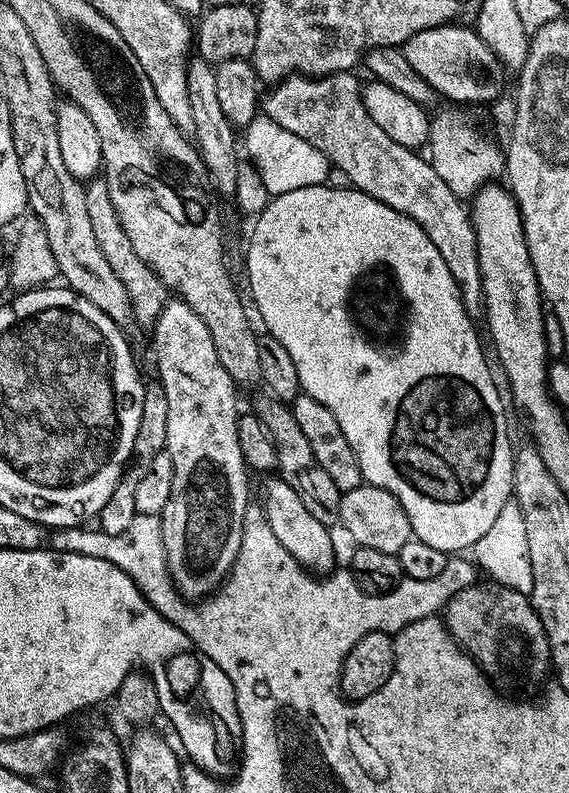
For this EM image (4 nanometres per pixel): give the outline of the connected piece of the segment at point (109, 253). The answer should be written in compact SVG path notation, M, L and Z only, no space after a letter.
M100 178L93 179L87 185L86 191L88 194L86 210L90 210L90 226L94 226L94 238L98 238L98 246L102 250L106 262L110 262L110 270L114 270L114 274L118 274L118 282L122 282L122 286L126 286L126 294L130 297L130 306L132 307L132 319L137 325L141 324L145 330L151 329L155 325L156 319L162 314L164 305L168 303L170 291L159 280L158 274L142 262L137 254L134 254L130 240L119 224L114 206L111 205L105 181Z

